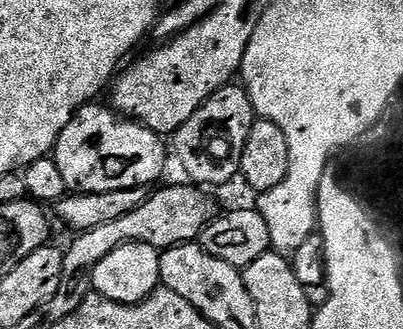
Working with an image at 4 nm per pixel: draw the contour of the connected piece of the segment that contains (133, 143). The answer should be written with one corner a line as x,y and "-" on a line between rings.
94,101
86,103
84,107
80,107
80,109
77,110
77,115
67,125
67,129
63,129
63,133
57,138
57,145
51,152
51,157
59,165
59,173
63,173
63,181
65,182
66,188
68,188
70,192
81,192
87,195
111,193
112,191
126,191
127,189
135,189
136,187
148,188
150,186
149,183
155,182
165,171
165,151
167,155
167,147
166,144
165,147
161,144
164,143
162,136
156,135
151,129
141,126
141,124
136,121
122,121
116,111
110,109
108,106
105,106
106,108
100,107
99,104
100,102

